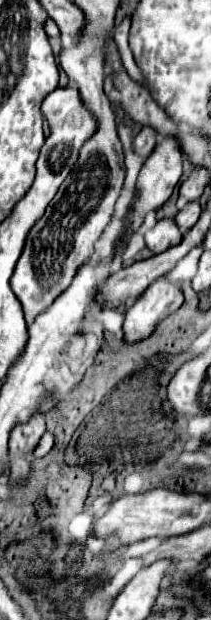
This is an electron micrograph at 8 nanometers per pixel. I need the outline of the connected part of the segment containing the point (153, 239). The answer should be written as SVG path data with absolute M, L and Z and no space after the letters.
M159 220L147 234L145 234L145 242L147 242L147 248L153 252L153 254L159 254L159 252L165 252L167 248L179 244L179 240L183 240L183 234L179 230L179 226L173 222L173 220Z

